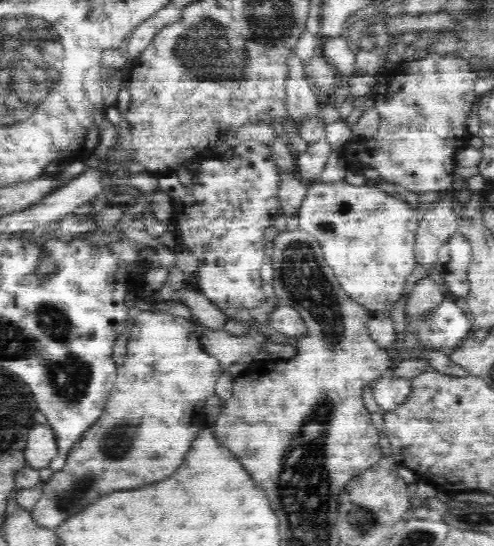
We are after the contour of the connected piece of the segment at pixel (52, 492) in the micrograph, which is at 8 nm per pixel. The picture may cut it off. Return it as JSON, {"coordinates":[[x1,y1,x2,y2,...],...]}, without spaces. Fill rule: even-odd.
{"coordinates":[[144,311,136,317,130,337,126,337,126,357,118,366,114,391,110,393,102,415,66,457,64,467,44,483,39,501,29,511,35,525,55,529,75,513,80,513,86,505,94,503,98,497,118,489,132,489,138,485,148,485,150,481,160,481,162,477,170,477,170,473,182,465,182,457,186,457,190,441,198,437,196,425,200,425,200,429,206,427,203,412,206,401,202,399,215,395,216,382,225,371,221,362,202,348,199,333,196,323,182,317,164,315,161,311,158,315],[178,429,192,429,192,433,174,433]]}

